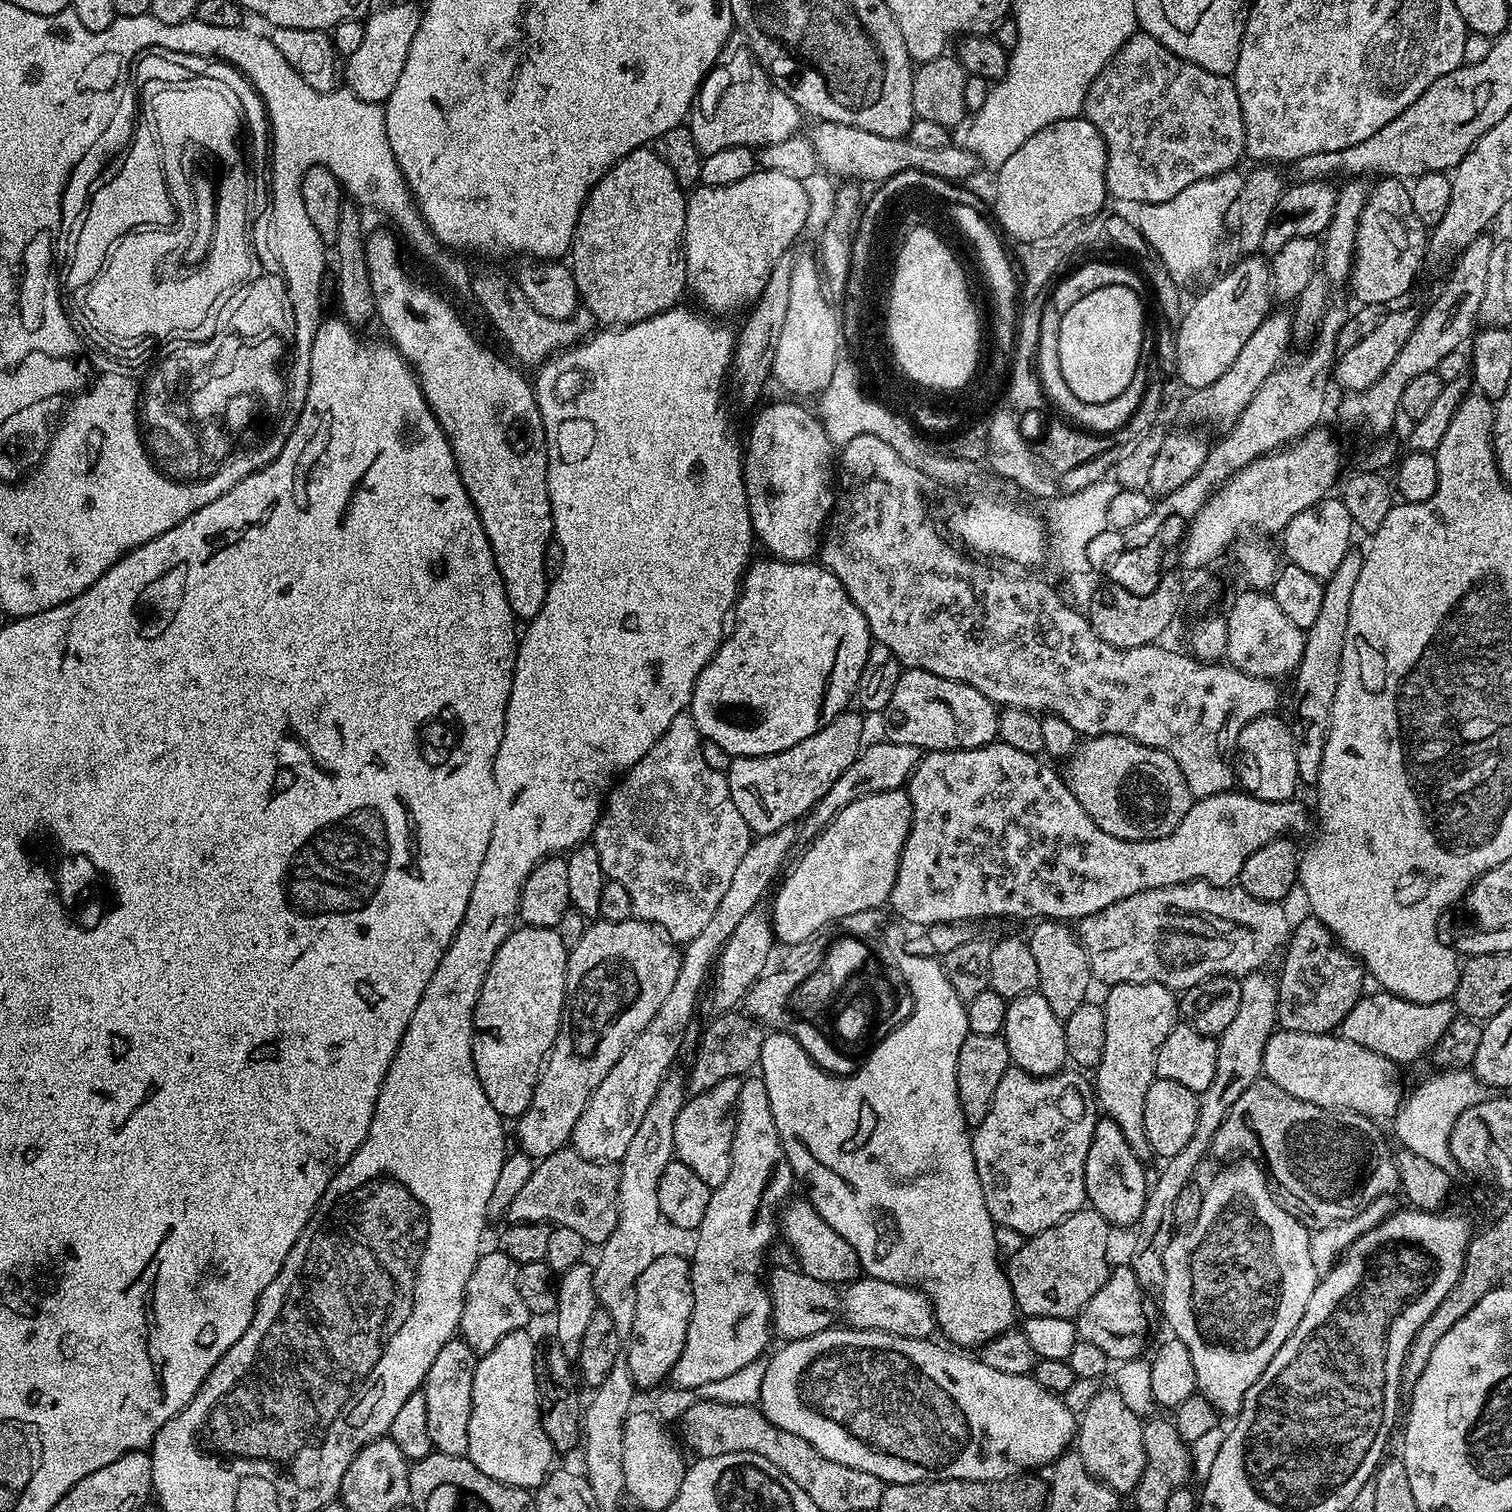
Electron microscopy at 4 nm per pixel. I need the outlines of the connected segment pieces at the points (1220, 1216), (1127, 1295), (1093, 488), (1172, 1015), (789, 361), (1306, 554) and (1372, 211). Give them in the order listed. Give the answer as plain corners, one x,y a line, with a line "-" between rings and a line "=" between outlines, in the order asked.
1243,1159
1239,1164
1229,1165
1228,1170
1217,1174
1209,1184
1204,1188
1204,1197
1202,1198
1202,1210
1198,1210
1198,1218
1187,1225
1183,1230
1177,1231
1173,1235
1170,1246
1166,1246
1164,1255
1164,1265
1166,1266
1166,1278
1162,1289
1164,1296
1164,1316
1168,1319
1168,1324
1172,1327
1171,1335
1190,1350
1190,1359
1194,1362
1194,1378
1196,1379
1196,1391
1199,1395
1214,1406
1221,1417
1235,1417
1239,1412
1242,1402
1246,1398
1246,1390
1262,1378
1262,1370
1270,1366
1270,1358
1282,1350
1282,1342
1294,1334
1294,1326
1302,1322
1302,1314
1306,1314
1306,1302
1310,1302
1310,1294
1314,1294
1318,1273
1314,1262
1310,1262
1310,1242
1308,1241
1310,1232
1299,1220
1295,1220
1279,1199
1274,1195
1270,1187
1270,1181
1266,1175
1265,1169
1259,1163
1251,1164
1251,1159
=
1131,1266
1113,1267
1109,1271
1106,1282
1102,1282
1102,1290
1082,1306
1082,1310
1074,1317
1079,1339
1098,1346
1109,1361
1123,1362
1135,1360
1144,1348
1144,1339
1148,1336
1148,1328
1144,1325
1145,1293
1138,1286
=
1115,479
1096,480
1085,486
1081,492
1072,492
1069,496
1063,494
1049,499
1044,504
1042,520
1046,525
1046,544
1056,555
1056,560
1065,573
1070,571
1086,571
1090,568
1088,562
1088,547
1108,528
1108,510
1114,494
1121,490
=
1113,984
1107,989
1108,997
1102,1000
1106,1014
1106,1050
1102,1050
1102,1062
1094,1069
1094,1091
1098,1108
1107,1119
1118,1122
1118,1130
1122,1130
1126,1142
1130,1142
1130,1150
1141,1158
1153,1155
1150,1142
1146,1138
1146,1090
1150,1090
1156,1075
1156,1055
1160,1053
1162,1042
1170,1034
1170,1030
1178,1023
1178,1000
1173,989
1161,984
=
804,256
799,261
798,259
793,263
792,273
790,274
790,302
786,309
786,326
782,326
782,334
778,337
778,350
774,354
774,362
772,363
772,376
774,380
777,380
782,387
788,392
793,392
793,397
804,398
800,396
812,396
812,398
819,397
821,392
826,390
826,386
830,386
830,378
834,374
834,366
836,365
836,359
842,355
842,335
841,335
841,321
838,319
837,309
832,309
833,301
830,299
825,287
824,277
820,274
820,265
815,259
812,260
808,256
=
1332,499
1319,500
1314,506
1302,510
1302,514
1294,514
1294,518
1290,518
1282,533
1285,556
1283,559
1306,570
1306,574
1314,574
1321,578
1334,574
1342,558
1353,547
1354,525
1350,518
1350,510
1346,510
1343,499
=
1384,178
1379,181
1381,184
1371,189
1368,194
1366,206
1360,214
1358,222
1356,244
1354,247
1354,259
1350,273
1350,285
1352,292
1360,302
1372,301
1391,305
1392,300
1404,296
1412,288
1416,280
1416,271
1420,263
1425,263
1426,249
1428,247
1428,236
1422,222
1418,222
1418,214
1414,214
1414,206
1410,202
1408,188
1399,179

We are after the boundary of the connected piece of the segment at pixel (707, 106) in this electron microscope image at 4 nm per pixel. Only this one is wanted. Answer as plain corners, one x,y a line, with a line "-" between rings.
736,30
722,46
716,67
704,77
686,127
694,134
701,157
726,150
726,146
746,146
753,150
783,142
801,131
800,107
772,81
766,69
752,55
743,32

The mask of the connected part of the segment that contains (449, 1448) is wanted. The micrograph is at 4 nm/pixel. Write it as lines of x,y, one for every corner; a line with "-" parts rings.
453,1338
438,1350
438,1358
430,1365
422,1390
426,1394
426,1430
433,1449
442,1454
468,1455
470,1442
470,1406
474,1394
474,1370
477,1355
463,1338

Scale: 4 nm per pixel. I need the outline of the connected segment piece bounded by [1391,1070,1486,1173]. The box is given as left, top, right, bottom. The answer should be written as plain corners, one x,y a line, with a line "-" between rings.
1454,1070
1449,1078
1438,1078
1430,1084
1422,1083
1401,1103
1393,1116
1392,1130
1407,1152
1420,1157
1451,1173
1454,1165
1449,1150
1450,1130
1463,1110
1485,1099
1483,1084
1468,1070

